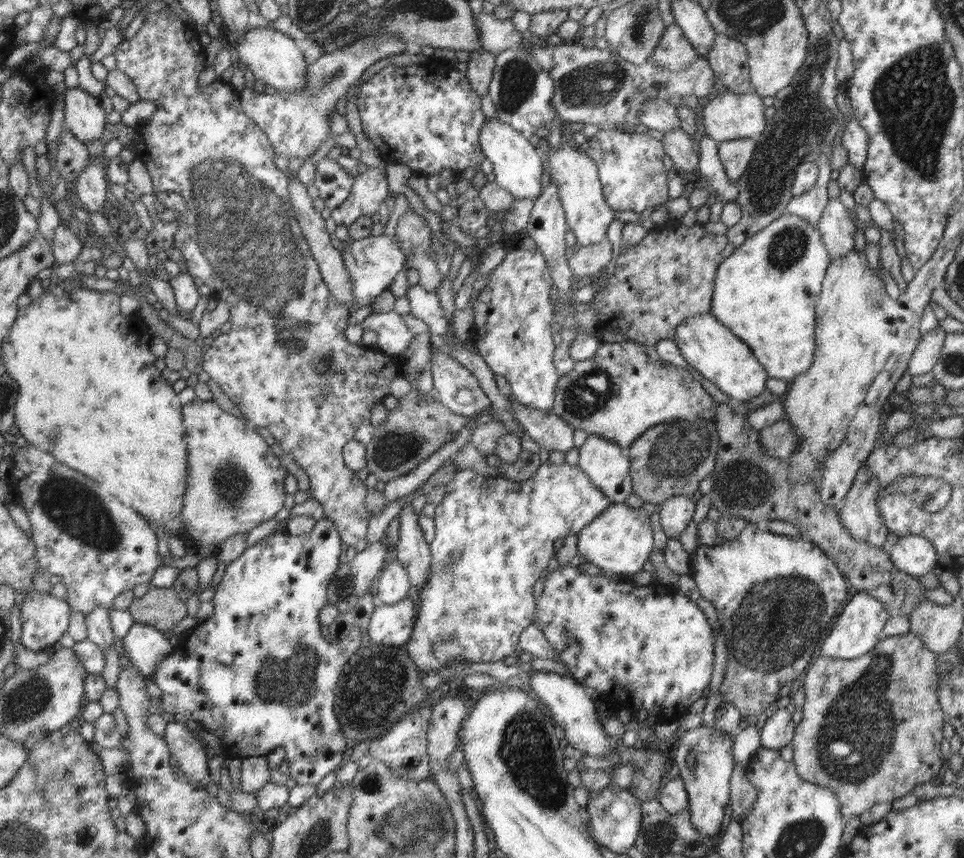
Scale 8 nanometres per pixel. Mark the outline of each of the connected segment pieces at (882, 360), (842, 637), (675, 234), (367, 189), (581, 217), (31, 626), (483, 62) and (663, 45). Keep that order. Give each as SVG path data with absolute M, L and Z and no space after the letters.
M852 249L846 256L832 260L827 268L822 290L815 306L815 350L810 368L799 374L788 384L784 396L783 419L789 420L795 434L799 436L799 445L786 460L789 470L789 482L799 482L805 474L813 474L819 462L825 461L828 444L834 434L849 427L858 406L867 395L869 386L882 372L888 356L896 348L896 326L894 326L894 304L886 293L885 284L869 269L865 254Z
M852 593L844 605L842 614L838 616L836 625L824 642L820 644L821 654L840 659L855 659L868 654L882 639L884 624L889 618L890 615L880 600L863 593Z
M674 219L662 226L656 225L638 244L623 246L614 274L609 278L606 288L594 297L595 310L575 302L573 310L577 332L595 336L601 342L605 342L602 338L608 332L618 332L628 341L646 345L655 345L662 339L672 339L680 321L709 312L718 265L734 252L735 247L728 242L726 235L710 233L700 224L688 228L680 220Z
M369 167L366 172L355 176L348 198L342 206L332 210L331 217L336 226L349 229L359 217L385 210L384 201L388 194L385 168Z
M563 143L559 150L550 149L548 168L550 184L557 188L568 227L575 234L578 244L586 246L606 240L606 231L611 222L616 220L616 211L606 204L596 164L577 146Z
M30 592L20 610L22 646L34 652L52 647L67 632L70 614L65 600L50 593Z
M484 49L470 51L470 60L467 60L466 78L470 82L472 90L483 98L489 94L492 74L494 74L494 65L497 55Z
M674 23L665 26L661 39L651 52L651 60L664 71L676 73L700 57L697 48Z

